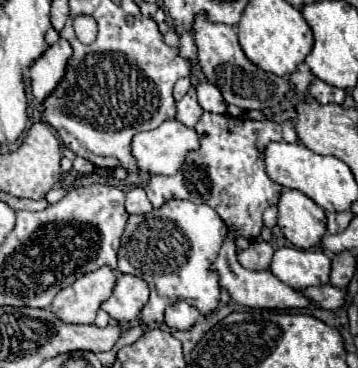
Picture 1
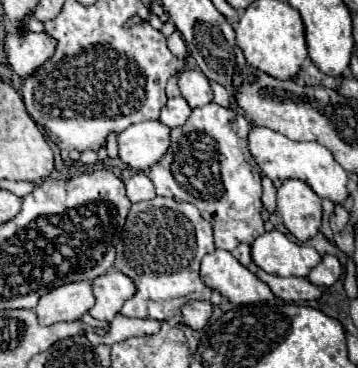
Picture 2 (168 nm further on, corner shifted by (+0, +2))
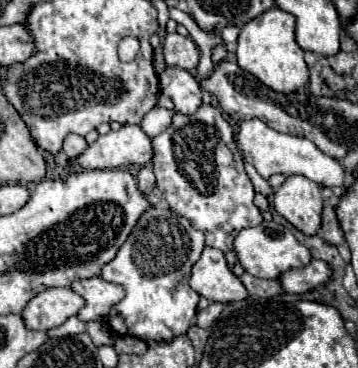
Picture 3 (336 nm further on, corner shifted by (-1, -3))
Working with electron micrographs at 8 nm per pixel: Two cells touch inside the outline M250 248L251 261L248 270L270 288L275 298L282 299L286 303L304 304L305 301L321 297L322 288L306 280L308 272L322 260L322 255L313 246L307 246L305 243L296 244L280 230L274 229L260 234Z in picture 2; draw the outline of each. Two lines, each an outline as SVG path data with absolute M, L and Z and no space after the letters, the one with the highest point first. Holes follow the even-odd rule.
M276 229L260 234L250 248L253 264L280 277L306 277L322 260L313 246L296 244Z
M252 261L248 264L248 270L270 288L275 298L282 299L286 303L304 304L305 301L316 300L323 293L321 287L311 284L306 277L280 277L267 274Z

